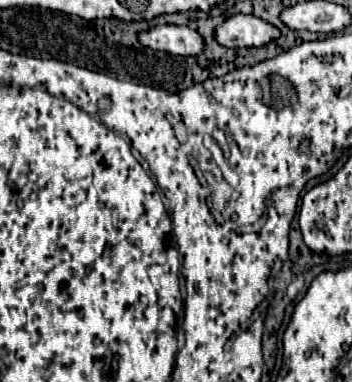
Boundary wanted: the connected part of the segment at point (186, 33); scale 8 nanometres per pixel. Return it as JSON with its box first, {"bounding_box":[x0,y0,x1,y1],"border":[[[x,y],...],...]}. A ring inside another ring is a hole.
{"bounding_box":[138,25,204,57],"border":[[[160,25],[140,33],[138,39],[142,45],[150,49],[158,49],[158,51],[166,51],[182,57],[200,55],[204,51],[202,35],[184,25]]]}

